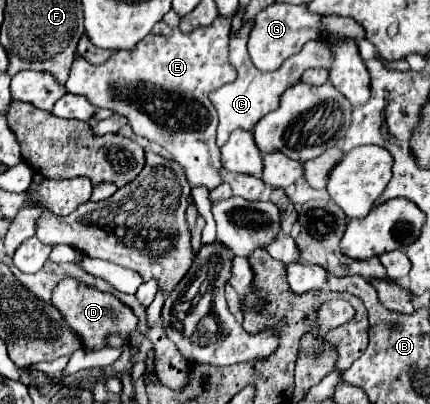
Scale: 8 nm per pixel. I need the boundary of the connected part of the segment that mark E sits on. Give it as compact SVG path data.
M218 16L212 26L196 28L188 34L180 32L180 28L170 28L164 22L158 22L152 32L136 46L132 54L116 52L104 64L92 66L86 60L74 60L70 78L66 82L66 90L76 96L84 96L94 108L108 108L114 114L120 114L128 120L128 126L136 136L144 136L150 142L162 144L174 160L184 168L188 184L206 186L212 192L222 184L220 178L220 148L216 146L216 122L218 114L212 106L208 94L224 84L236 80L236 70L228 58L228 32L234 16Z

